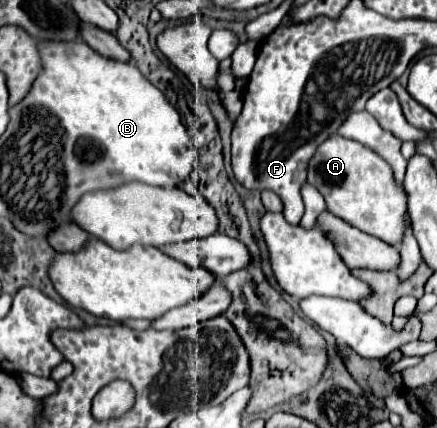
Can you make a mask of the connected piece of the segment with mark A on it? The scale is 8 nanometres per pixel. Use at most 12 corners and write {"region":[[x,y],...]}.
{"region":[[332,134],[308,182],[334,216],[392,246],[408,198],[390,164]]}

